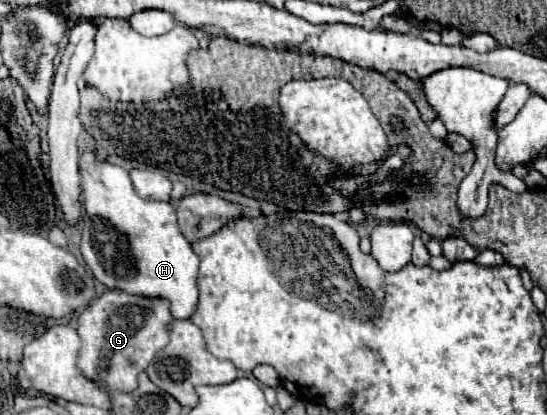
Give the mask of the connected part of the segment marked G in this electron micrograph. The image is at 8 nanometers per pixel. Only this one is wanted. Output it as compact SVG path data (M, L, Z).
M119 289L105 291L99 299L95 299L77 319L77 333L81 337L81 351L77 357L77 367L95 385L103 387L109 395L119 393L133 393L137 389L137 375L147 369L147 365L153 361L155 353L161 351L167 341L167 325L173 321L169 313L169 303L165 299L147 299L123 293Z

